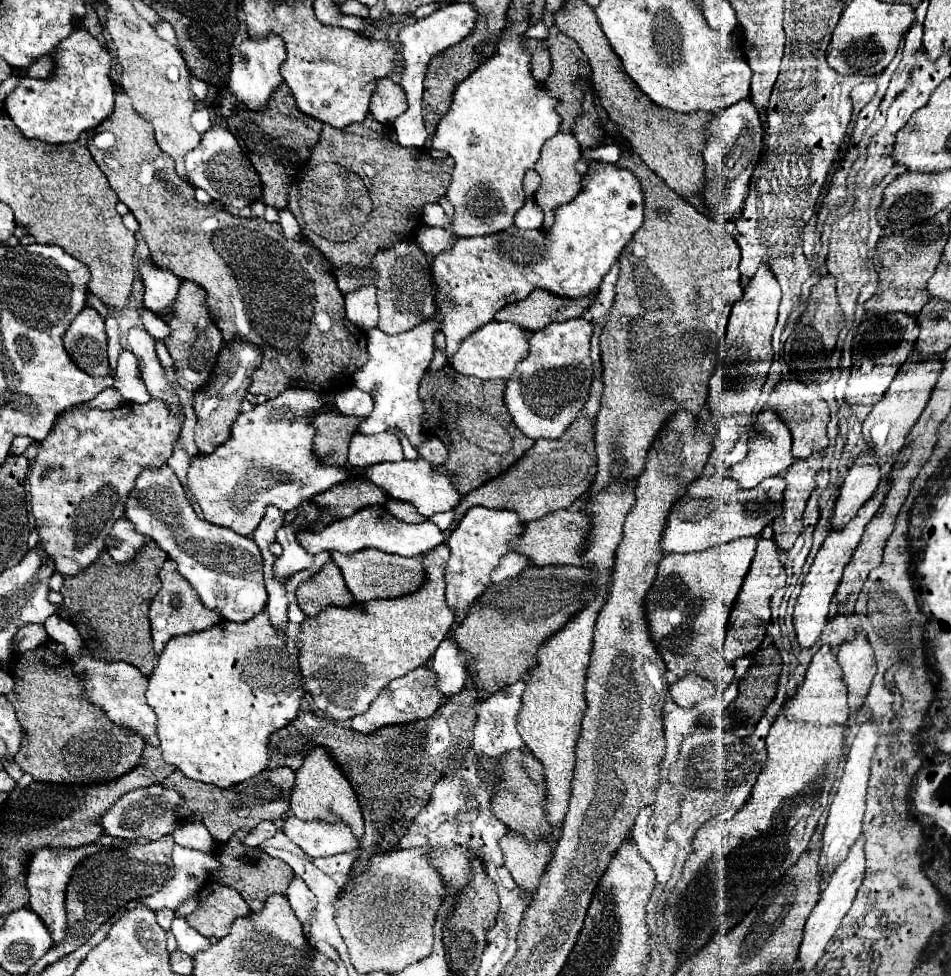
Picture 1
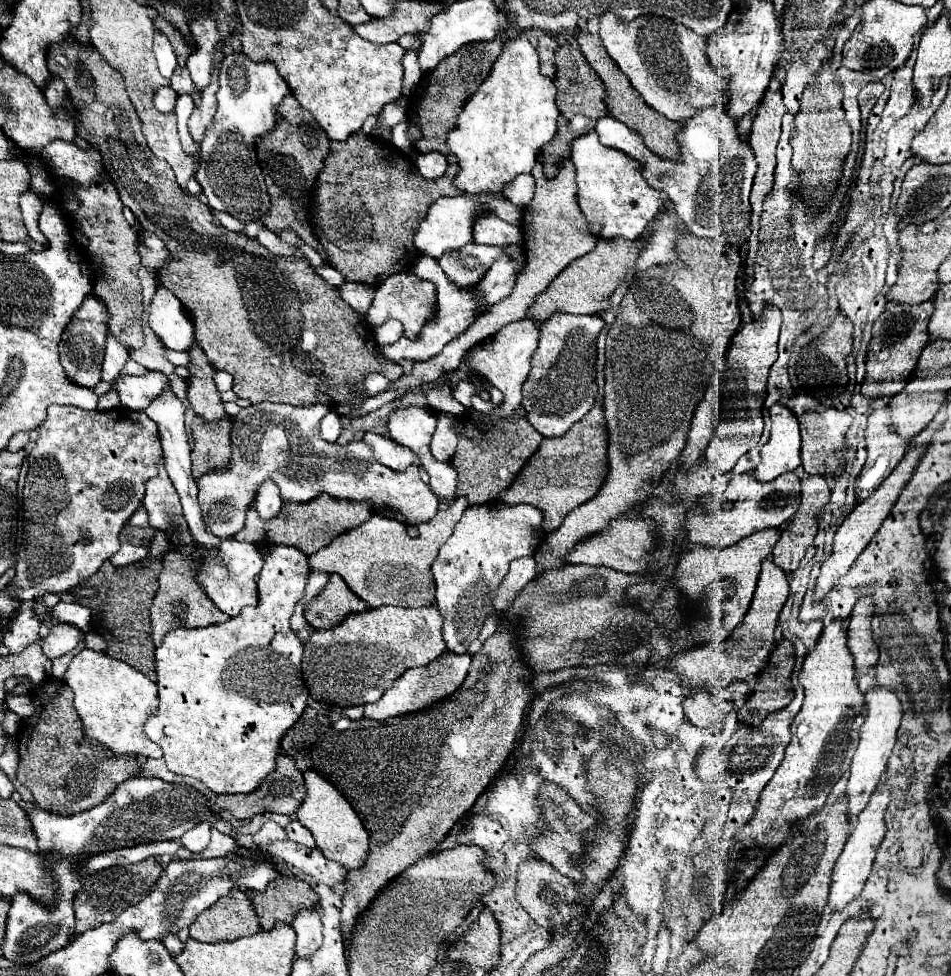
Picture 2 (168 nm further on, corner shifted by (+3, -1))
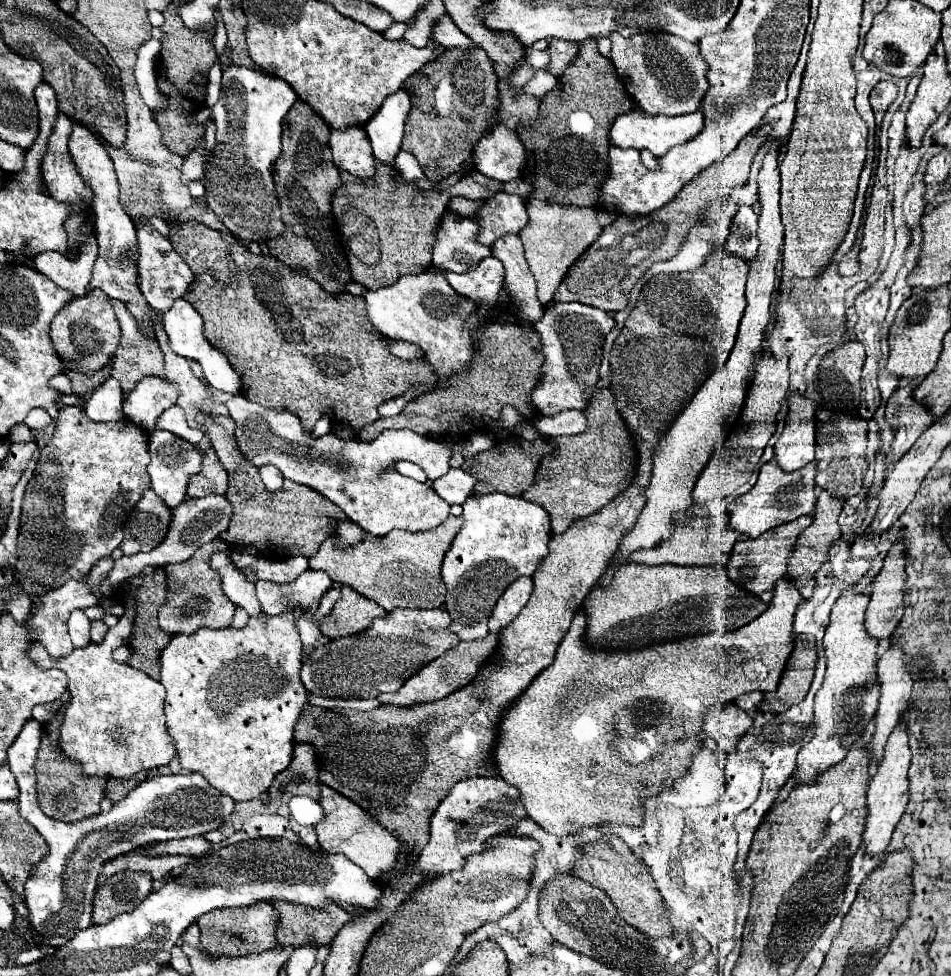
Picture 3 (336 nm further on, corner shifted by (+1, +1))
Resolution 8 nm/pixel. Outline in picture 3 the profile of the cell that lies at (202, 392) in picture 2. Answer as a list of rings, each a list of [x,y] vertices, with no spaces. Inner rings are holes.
[[[203,415],[195,417],[199,425],[205,427],[207,435],[211,437],[213,449],[217,451],[223,467],[229,473],[229,489],[227,499],[233,505],[233,519],[231,527],[223,531],[219,537],[229,545],[255,545],[259,555],[267,559],[287,559],[291,555],[313,557],[321,543],[331,537],[331,529],[335,529],[335,521],[345,521],[347,515],[327,501],[327,497],[319,495],[317,491],[297,485],[293,481],[285,481],[283,489],[277,493],[269,493],[259,477],[257,467],[247,463],[235,443],[235,421],[225,415]]]

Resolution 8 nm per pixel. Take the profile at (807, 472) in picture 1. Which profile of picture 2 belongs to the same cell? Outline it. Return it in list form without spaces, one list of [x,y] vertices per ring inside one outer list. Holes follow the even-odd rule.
[[[817,475],[817,477],[807,477],[801,481],[801,507],[799,507],[797,515],[791,519],[789,527],[783,531],[781,539],[777,541],[777,547],[773,549],[773,563],[777,567],[781,567],[785,573],[793,573],[799,567],[801,559],[805,557],[807,547],[813,545],[813,539],[819,531],[819,517],[823,513],[823,507],[829,503],[829,495],[831,495],[831,491],[827,487],[825,477]]]

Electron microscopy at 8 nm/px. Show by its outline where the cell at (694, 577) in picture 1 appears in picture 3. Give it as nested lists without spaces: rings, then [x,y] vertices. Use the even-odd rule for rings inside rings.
[[[803,515],[787,525],[779,525],[779,529],[769,529],[757,539],[739,539],[731,551],[731,557],[725,565],[725,575],[735,583],[741,585],[741,589],[753,593],[761,601],[769,603],[773,597],[773,585],[777,579],[785,577],[785,565],[787,557],[797,541],[797,535],[811,523],[811,515]]]

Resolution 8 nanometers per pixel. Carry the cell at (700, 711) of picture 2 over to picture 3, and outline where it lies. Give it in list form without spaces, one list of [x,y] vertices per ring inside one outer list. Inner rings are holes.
[[[727,703],[727,705],[717,705],[715,709],[707,709],[705,713],[705,725],[703,725],[703,731],[709,733],[725,753],[733,753],[735,751],[735,745],[739,741],[739,737],[751,727],[751,717],[747,711],[739,709],[735,703]]]

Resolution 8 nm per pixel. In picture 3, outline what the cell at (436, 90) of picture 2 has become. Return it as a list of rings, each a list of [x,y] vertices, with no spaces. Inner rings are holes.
[[[477,45],[471,53],[463,53],[463,49],[447,49],[439,59],[429,61],[427,65],[423,65],[423,69],[419,73],[411,75],[407,79],[407,83],[403,85],[403,89],[411,97],[411,111],[407,115],[405,137],[403,137],[401,147],[409,153],[415,153],[415,157],[417,157],[419,165],[423,167],[427,179],[441,181],[441,179],[449,177],[451,173],[459,171],[461,165],[471,165],[471,167],[465,169],[465,173],[473,171],[471,149],[477,143],[477,139],[483,133],[487,133],[487,129],[491,127],[491,115],[497,107],[499,77],[495,73],[493,65],[495,63]]]

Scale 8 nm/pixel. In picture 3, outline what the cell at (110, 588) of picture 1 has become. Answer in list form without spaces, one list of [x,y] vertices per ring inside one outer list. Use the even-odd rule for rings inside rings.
[[[155,569],[149,575],[137,575],[137,581],[123,581],[111,593],[111,601],[119,603],[123,607],[127,605],[127,601],[131,597],[135,599],[135,621],[133,621],[133,631],[131,631],[131,637],[127,643],[131,649],[127,663],[135,669],[145,671],[149,677],[159,679],[159,655],[161,655],[163,647],[171,641],[171,635],[161,631],[161,627],[157,623],[157,611],[159,611],[161,603],[165,601],[165,571]]]

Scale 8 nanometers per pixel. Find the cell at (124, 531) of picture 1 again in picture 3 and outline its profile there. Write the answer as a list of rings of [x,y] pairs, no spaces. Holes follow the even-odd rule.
[[[147,489],[127,519],[121,551],[125,555],[135,555],[155,549],[165,539],[169,521],[171,509],[165,507],[153,489]]]

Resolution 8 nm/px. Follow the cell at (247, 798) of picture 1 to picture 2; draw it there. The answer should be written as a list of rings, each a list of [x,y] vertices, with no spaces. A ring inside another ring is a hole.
[[[279,755],[277,757],[277,769],[267,775],[265,783],[261,783],[261,787],[257,791],[253,791],[249,795],[215,795],[215,797],[209,799],[209,805],[213,807],[213,811],[227,809],[237,819],[249,819],[249,817],[257,815],[257,813],[283,813],[283,815],[293,815],[297,811],[297,807],[303,803],[305,793],[307,791],[305,791],[303,773],[295,767],[293,757]]]

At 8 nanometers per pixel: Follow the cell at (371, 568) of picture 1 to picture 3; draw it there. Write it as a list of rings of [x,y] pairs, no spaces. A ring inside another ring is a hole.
[[[451,515],[443,525],[423,533],[395,531],[387,533],[387,537],[371,537],[371,533],[365,531],[363,541],[359,545],[351,545],[351,549],[339,549],[339,545],[335,545],[335,539],[329,537],[319,547],[317,555],[309,559],[309,569],[325,571],[333,583],[349,585],[359,595],[379,603],[385,611],[393,611],[397,607],[441,607],[445,601],[441,561],[457,531],[461,529],[461,523],[461,517]]]

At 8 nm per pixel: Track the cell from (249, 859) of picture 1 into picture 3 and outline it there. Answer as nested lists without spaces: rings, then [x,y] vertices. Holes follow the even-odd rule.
[[[285,901],[269,903],[279,915],[275,929],[279,945],[299,947],[309,939],[315,939],[317,945],[329,945],[337,931],[351,919],[351,915],[337,907],[333,901],[327,901],[323,909],[311,909]]]

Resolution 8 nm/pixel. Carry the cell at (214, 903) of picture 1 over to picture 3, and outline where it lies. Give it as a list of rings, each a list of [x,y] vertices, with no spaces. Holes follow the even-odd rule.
[[[259,901],[249,907],[235,907],[235,909],[215,909],[211,913],[205,913],[199,917],[197,925],[201,929],[201,949],[211,955],[211,957],[239,957],[239,955],[249,955],[249,953],[261,953],[277,945],[275,939],[275,909],[271,903]]]

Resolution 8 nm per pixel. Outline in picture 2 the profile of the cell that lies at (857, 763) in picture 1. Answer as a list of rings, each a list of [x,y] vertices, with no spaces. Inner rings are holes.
[[[875,685],[871,687],[867,693],[865,693],[865,699],[867,699],[867,719],[863,723],[863,729],[861,729],[861,741],[859,741],[859,747],[853,755],[853,761],[851,761],[851,777],[849,777],[849,783],[847,783],[847,799],[849,799],[849,817],[851,821],[855,821],[855,817],[865,809],[871,793],[875,791],[881,775],[885,773],[887,769],[887,759],[891,755],[891,749],[895,745],[895,737],[897,737],[897,729],[901,725],[901,717],[903,717],[903,707],[901,707],[901,701],[897,697],[895,691],[887,689],[887,687],[881,687],[881,685]]]

